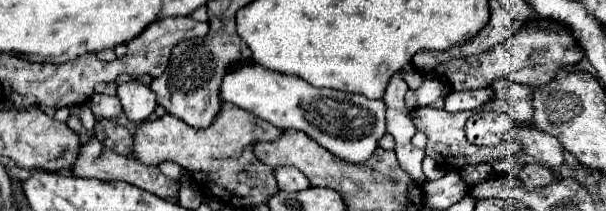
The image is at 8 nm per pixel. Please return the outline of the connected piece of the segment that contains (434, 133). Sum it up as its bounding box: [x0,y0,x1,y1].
[410,107,520,171]

